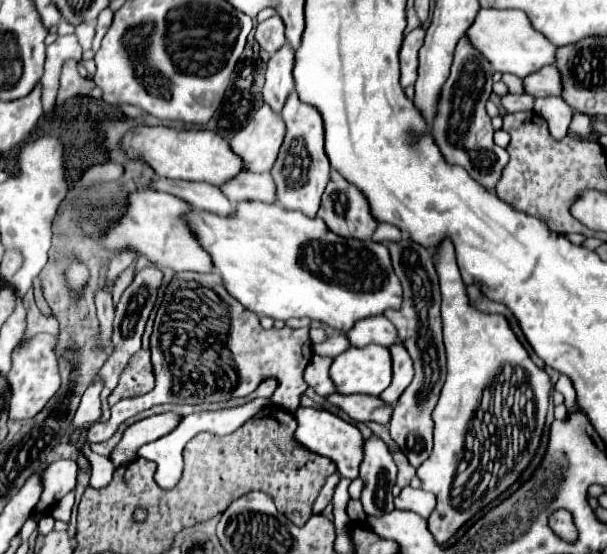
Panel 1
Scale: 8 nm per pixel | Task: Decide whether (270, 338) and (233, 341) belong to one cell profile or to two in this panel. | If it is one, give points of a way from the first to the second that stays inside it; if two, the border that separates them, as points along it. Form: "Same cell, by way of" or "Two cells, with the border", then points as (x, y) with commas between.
Same cell, by way of (252, 344)

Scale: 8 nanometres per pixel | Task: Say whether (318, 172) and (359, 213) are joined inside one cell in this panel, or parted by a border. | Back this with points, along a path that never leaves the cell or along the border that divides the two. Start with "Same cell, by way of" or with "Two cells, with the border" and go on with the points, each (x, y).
Two cells, with the border (317, 216), (321, 204), (322, 194), (324, 193), (325, 187), (328, 185), (329, 182), (331, 169)

